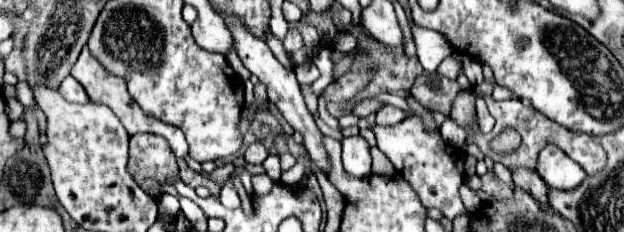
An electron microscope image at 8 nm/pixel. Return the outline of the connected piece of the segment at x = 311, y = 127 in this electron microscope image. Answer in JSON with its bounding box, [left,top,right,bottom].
[227,17,331,175]

